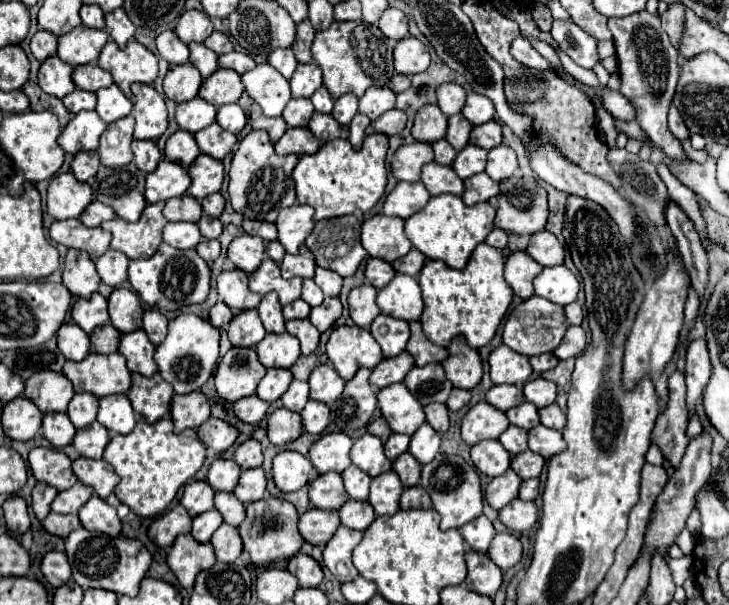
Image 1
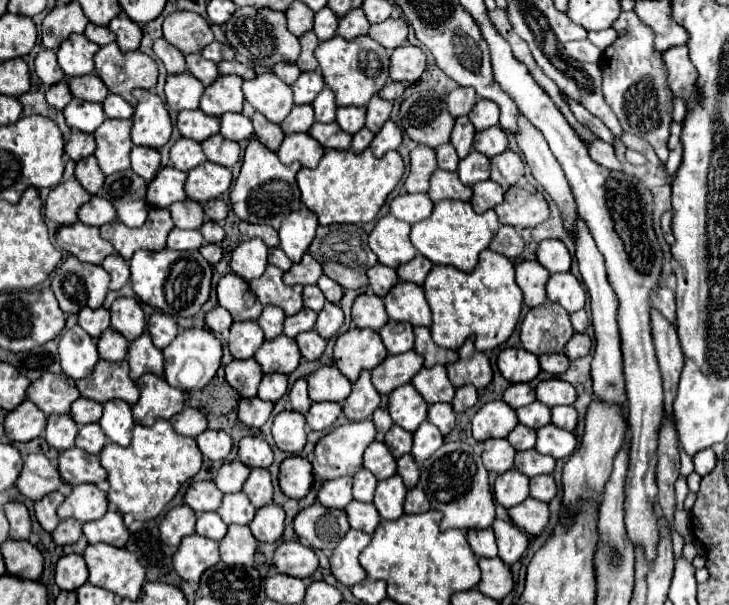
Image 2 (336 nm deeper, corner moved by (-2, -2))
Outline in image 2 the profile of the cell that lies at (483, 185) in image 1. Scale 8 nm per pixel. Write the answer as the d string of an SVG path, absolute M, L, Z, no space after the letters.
M492 180L478 182L472 186L472 190L474 190L474 196L472 196L470 204L472 204L474 212L478 212L478 214L502 204L502 200L504 200L504 188Z

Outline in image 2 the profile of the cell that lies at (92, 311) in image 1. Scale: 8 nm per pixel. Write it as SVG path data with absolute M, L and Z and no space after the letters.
M82 308L78 314L78 324L96 340L110 326L110 312L106 308Z

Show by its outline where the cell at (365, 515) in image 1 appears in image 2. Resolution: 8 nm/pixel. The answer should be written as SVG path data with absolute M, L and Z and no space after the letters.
M352 500L346 508L348 514L348 522L354 530L362 530L366 534L372 534L376 530L376 526L380 524L380 514L376 510L374 504L366 504L366 502L358 502Z

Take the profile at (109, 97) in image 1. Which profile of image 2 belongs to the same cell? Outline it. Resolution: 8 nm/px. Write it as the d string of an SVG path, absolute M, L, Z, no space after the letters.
M108 94L106 100L102 102L104 112L108 118L132 118L134 108L118 94Z

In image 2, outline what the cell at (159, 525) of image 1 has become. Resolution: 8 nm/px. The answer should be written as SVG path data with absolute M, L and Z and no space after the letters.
M182 504L172 508L160 524L162 542L176 548L184 536L194 534L194 524L196 524L196 512L190 506Z

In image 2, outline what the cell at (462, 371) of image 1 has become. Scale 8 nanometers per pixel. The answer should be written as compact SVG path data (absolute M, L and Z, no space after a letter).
M474 338L466 340L466 344L458 350L458 362L448 364L448 378L450 382L460 388L472 384L476 388L486 388L492 382L492 368L490 360L484 352L474 348Z

